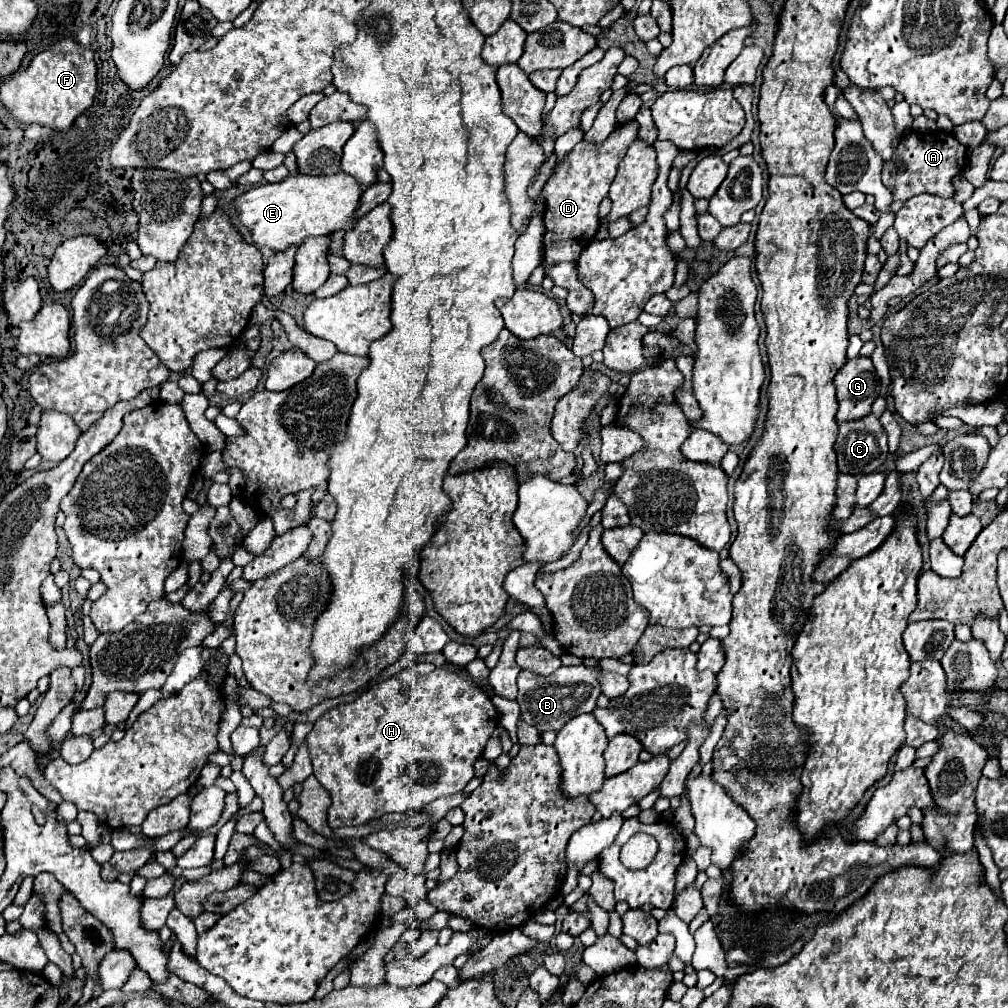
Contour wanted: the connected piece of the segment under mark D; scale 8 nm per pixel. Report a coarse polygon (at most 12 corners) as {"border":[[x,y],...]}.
{"border":[[638,121],[580,141],[544,185],[542,267],[578,261]]}

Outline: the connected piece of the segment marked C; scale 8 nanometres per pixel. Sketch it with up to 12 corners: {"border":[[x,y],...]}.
{"border":[[874,415],[838,423],[840,473],[868,475],[888,457]]}

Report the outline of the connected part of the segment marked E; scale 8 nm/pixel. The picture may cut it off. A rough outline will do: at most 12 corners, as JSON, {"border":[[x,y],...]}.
{"border":[[290,175],[234,203],[256,245],[352,229],[362,185]]}

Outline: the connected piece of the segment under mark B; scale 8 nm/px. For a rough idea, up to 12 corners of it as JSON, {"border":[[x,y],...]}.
{"border":[[596,669],[518,675],[522,719],[538,733],[590,713]]}

